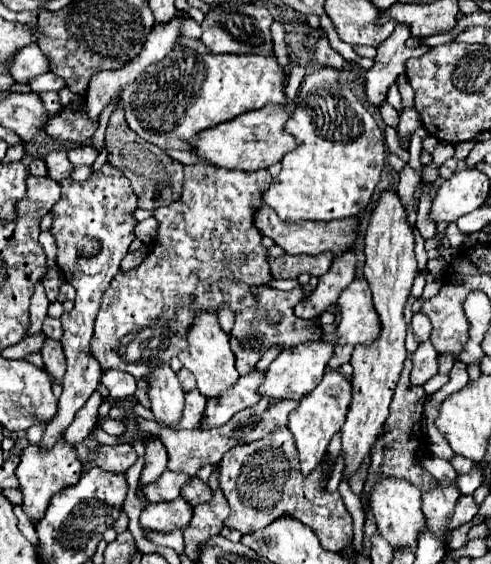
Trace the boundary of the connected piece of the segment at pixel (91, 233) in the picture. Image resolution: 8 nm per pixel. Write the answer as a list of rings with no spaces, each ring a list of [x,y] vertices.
[[[103,164],[101,170],[93,172],[83,182],[75,182],[71,178],[65,178],[65,182],[61,182],[61,200],[53,206],[51,234],[55,236],[57,244],[57,266],[65,280],[77,290],[77,298],[73,310],[63,312],[63,316],[59,318],[63,324],[61,344],[67,358],[67,372],[61,380],[63,394],[57,402],[57,416],[45,428],[45,434],[39,442],[41,450],[49,450],[55,446],[57,438],[73,422],[77,410],[87,402],[87,398],[99,384],[101,368],[93,354],[89,354],[93,322],[101,306],[103,292],[107,290],[113,276],[119,272],[119,262],[129,252],[129,244],[135,240],[135,208],[137,196],[131,190],[129,180],[111,164]]]

